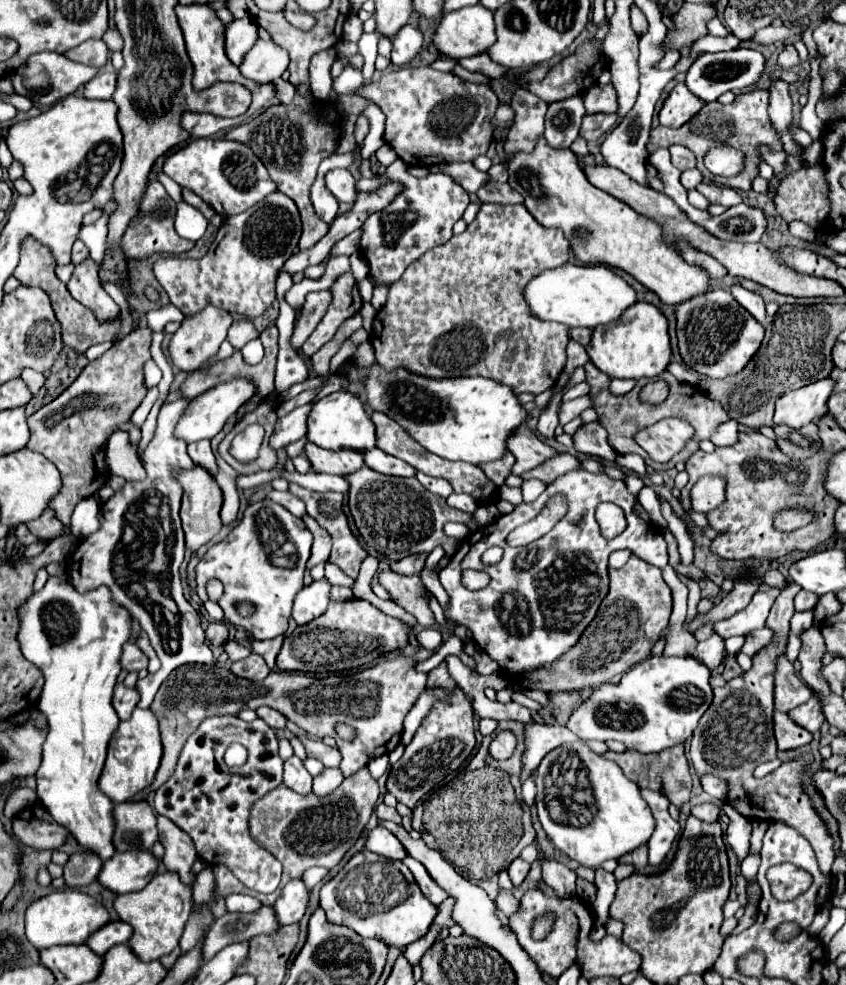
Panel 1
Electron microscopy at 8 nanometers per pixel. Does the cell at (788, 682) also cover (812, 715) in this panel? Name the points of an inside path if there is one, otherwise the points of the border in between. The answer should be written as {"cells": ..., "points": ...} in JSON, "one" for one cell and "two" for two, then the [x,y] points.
{"cells":"two","points":[[789,713],[794,708],[797,708],[798,706],[805,704],[812,697],[812,694],[814,692]]}

